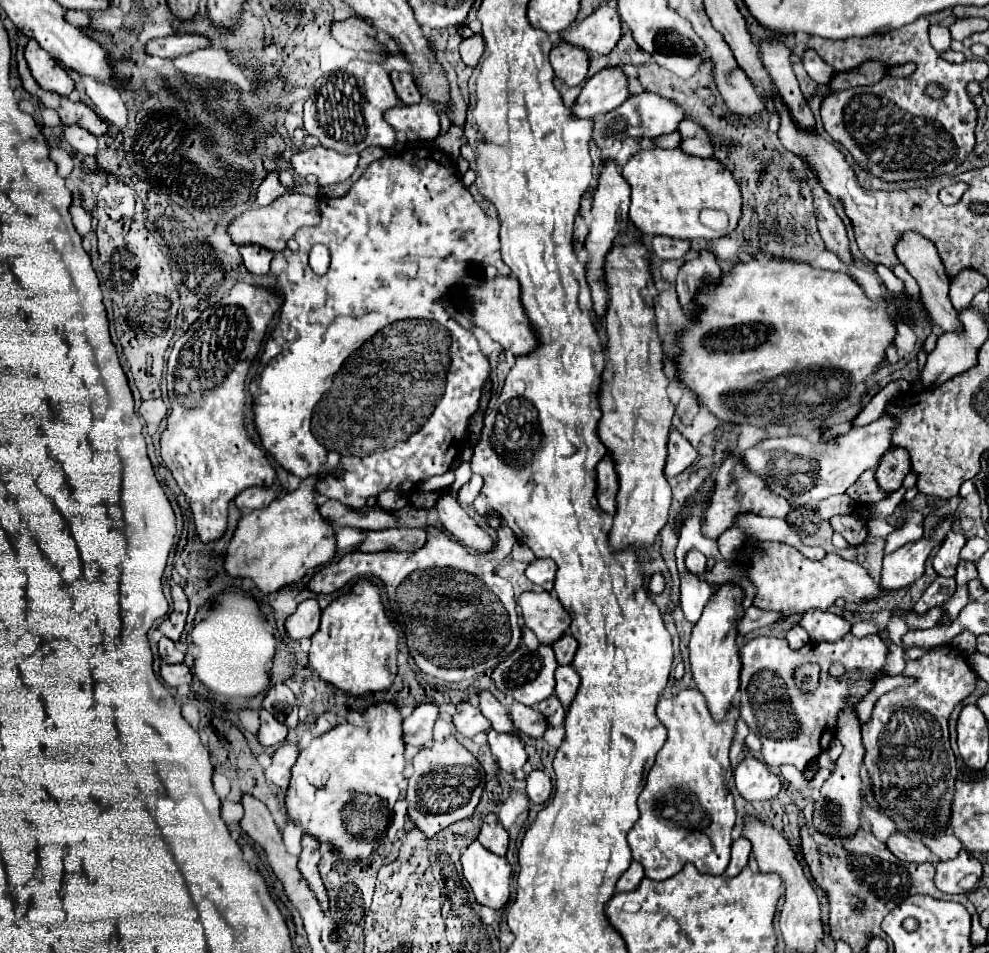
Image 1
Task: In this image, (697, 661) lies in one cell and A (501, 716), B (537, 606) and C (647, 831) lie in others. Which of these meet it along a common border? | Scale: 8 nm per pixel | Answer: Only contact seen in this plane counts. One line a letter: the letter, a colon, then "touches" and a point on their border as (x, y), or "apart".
A: apart
B: apart
C: touches (708, 709)

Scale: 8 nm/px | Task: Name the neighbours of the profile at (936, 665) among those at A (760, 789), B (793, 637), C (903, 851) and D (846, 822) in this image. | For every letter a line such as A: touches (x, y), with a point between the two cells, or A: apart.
A: apart
B: apart
C: touches (909, 834)
D: touches (862, 746)

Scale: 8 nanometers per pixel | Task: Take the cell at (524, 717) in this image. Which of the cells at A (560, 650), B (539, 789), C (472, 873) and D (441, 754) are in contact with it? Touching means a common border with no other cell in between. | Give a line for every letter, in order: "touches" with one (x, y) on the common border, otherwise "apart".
A: apart
B: apart
C: apart
D: apart

